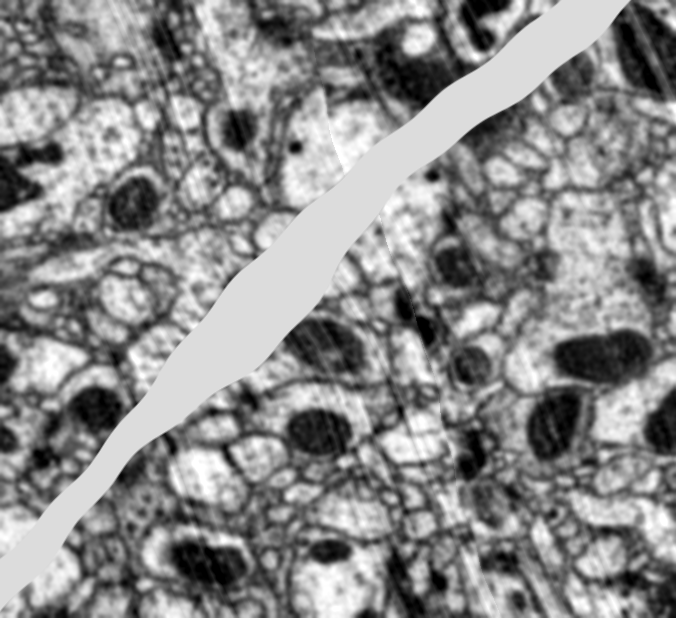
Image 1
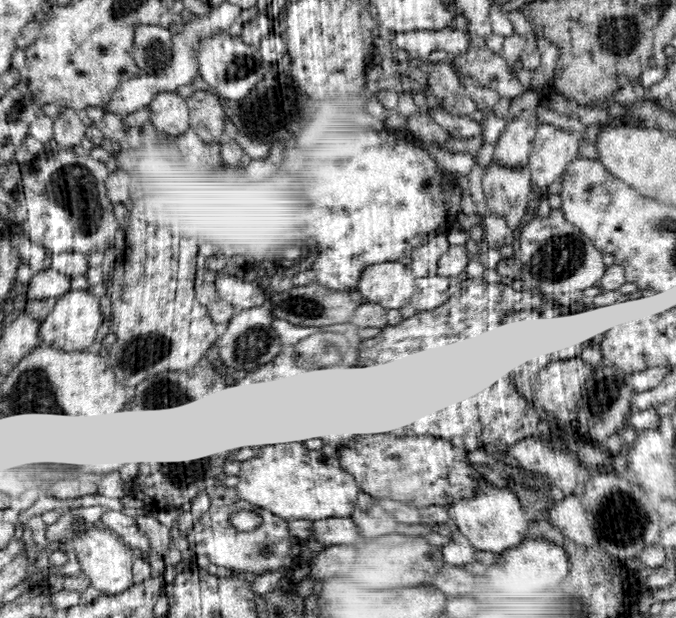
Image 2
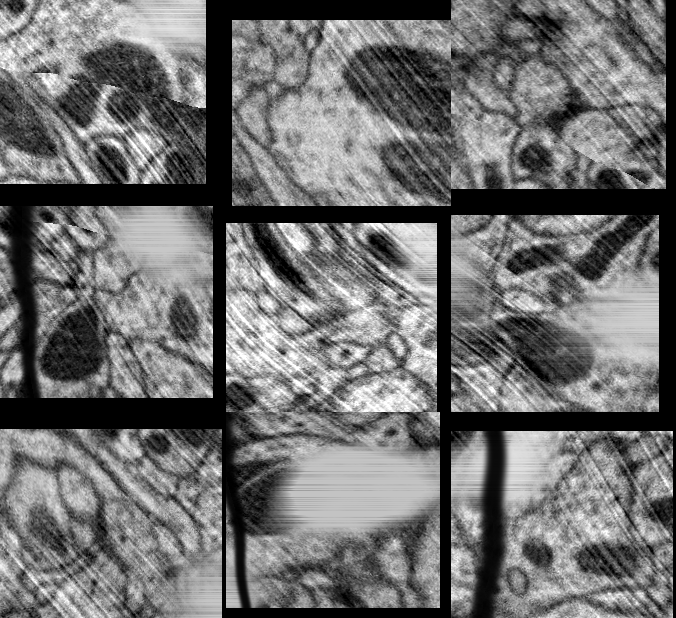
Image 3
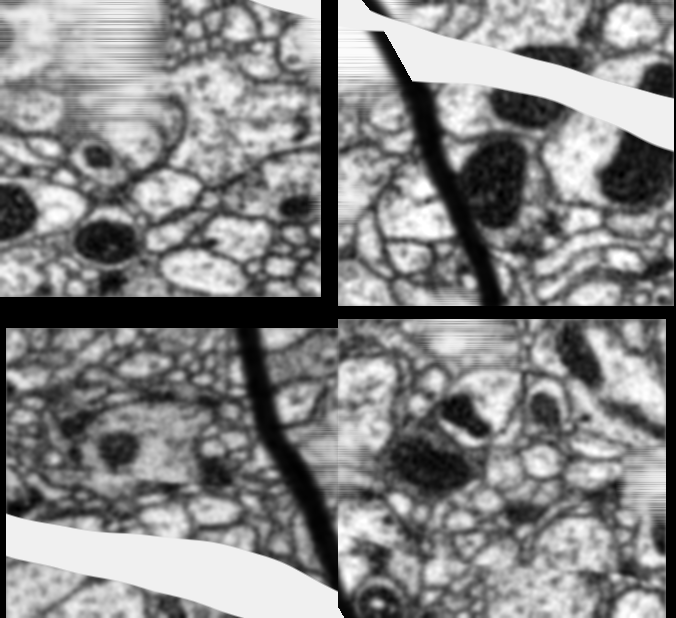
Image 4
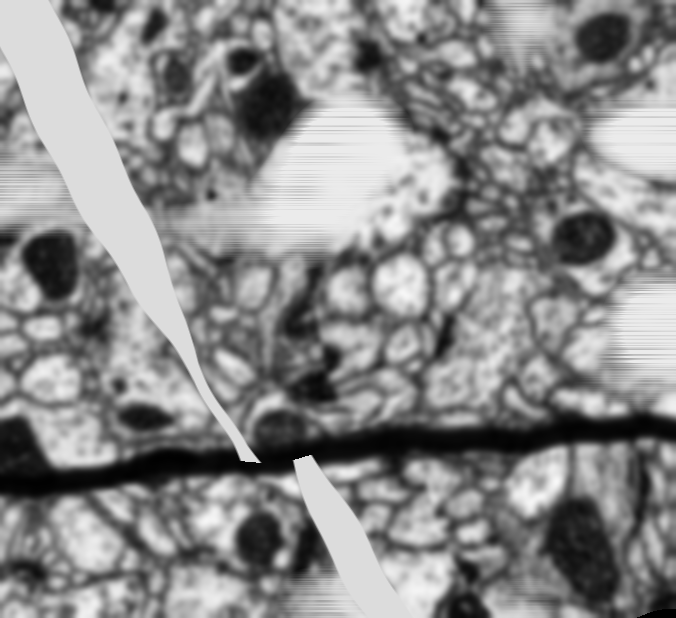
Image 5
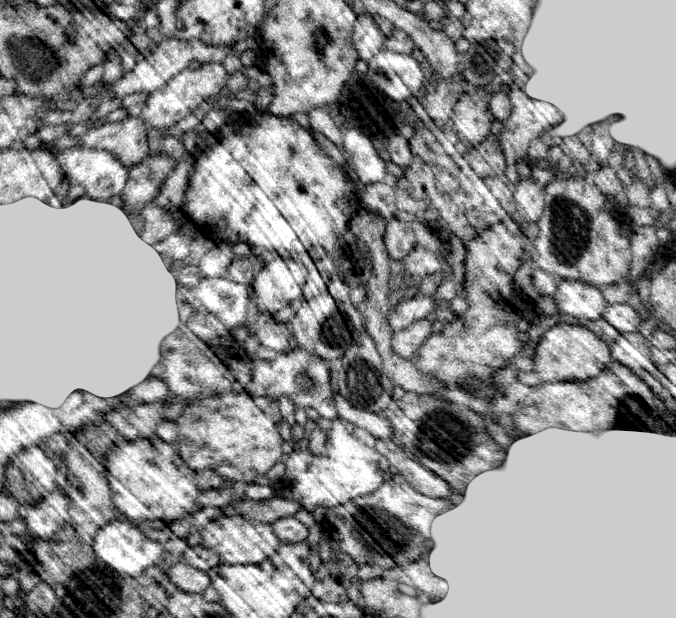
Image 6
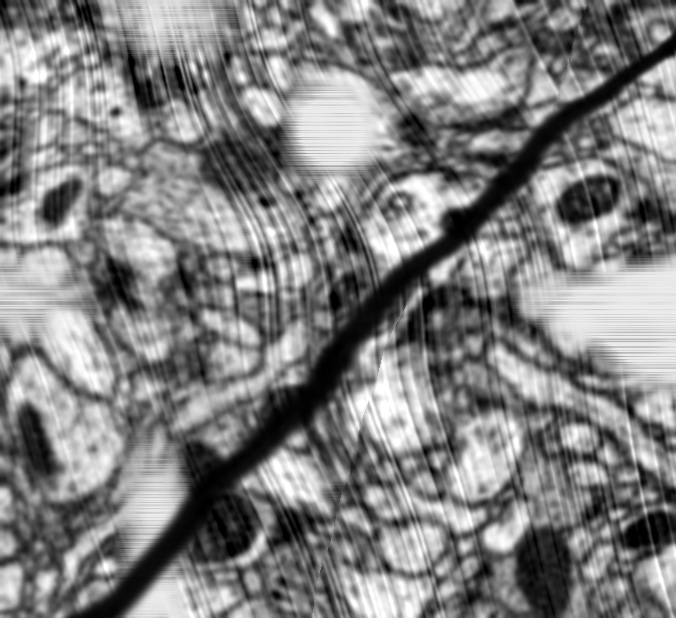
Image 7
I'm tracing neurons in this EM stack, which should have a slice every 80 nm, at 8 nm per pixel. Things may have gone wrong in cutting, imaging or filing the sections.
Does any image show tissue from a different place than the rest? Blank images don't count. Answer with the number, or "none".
3

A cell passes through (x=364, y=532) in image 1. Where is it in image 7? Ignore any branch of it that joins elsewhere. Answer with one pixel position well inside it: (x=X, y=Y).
(x=412, y=550)

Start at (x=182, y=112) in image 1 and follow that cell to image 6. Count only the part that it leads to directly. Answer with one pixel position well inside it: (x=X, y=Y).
(x=127, y=138)

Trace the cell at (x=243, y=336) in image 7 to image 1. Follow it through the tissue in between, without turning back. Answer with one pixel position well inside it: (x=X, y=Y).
(x=481, y=315)

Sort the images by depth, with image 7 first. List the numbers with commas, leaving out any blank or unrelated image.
7, 6, 5, 2, 4, 1

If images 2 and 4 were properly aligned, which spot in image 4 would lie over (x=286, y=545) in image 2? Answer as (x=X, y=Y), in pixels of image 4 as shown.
(x=449, y=273)

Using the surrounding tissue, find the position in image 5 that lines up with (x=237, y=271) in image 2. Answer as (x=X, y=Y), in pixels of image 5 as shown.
(x=242, y=348)

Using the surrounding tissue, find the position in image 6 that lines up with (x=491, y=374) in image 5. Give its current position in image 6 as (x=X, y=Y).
(x=178, y=376)

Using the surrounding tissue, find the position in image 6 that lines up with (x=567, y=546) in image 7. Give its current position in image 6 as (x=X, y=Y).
(x=59, y=592)

